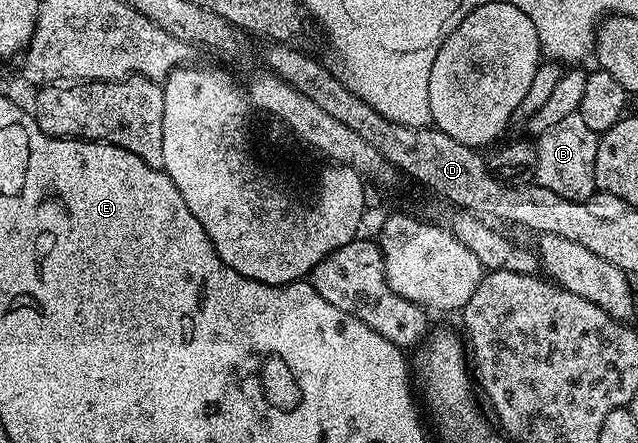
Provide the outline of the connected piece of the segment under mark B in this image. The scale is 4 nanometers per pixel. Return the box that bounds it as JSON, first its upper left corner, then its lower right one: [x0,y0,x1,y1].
[534,114,598,201]

